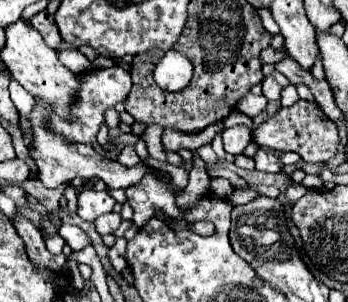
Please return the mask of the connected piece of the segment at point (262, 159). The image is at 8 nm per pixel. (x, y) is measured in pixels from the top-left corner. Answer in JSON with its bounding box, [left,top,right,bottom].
[255,148,283,172]

